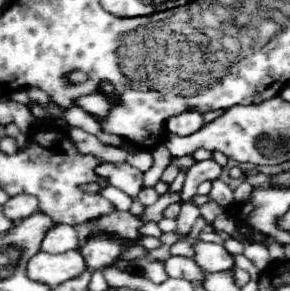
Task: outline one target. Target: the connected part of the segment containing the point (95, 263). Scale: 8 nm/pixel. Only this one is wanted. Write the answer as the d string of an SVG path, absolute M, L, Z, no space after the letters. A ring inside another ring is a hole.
M94 231L82 243L82 255L90 269L100 269L102 265L116 261L130 245L142 245L146 249L156 249L160 241L156 237L140 237L140 239L122 239L118 235L110 235L106 231Z

